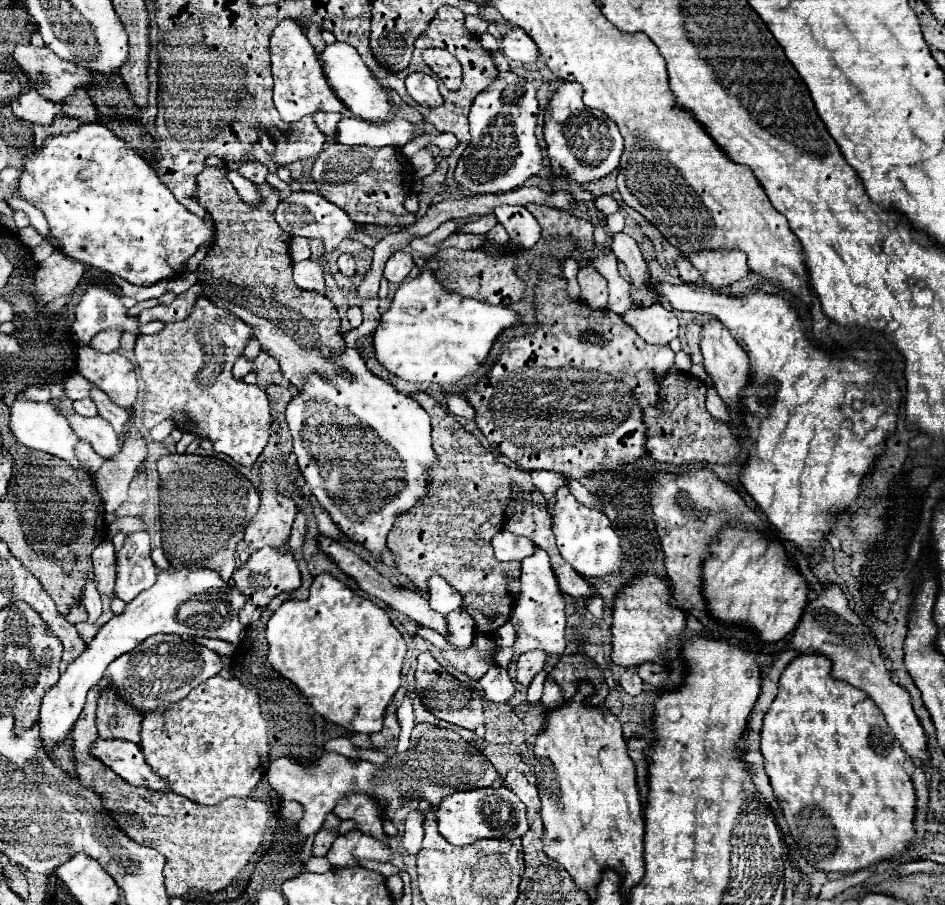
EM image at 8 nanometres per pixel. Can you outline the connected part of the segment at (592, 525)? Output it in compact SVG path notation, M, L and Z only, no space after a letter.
M560 486L556 490L550 518L552 518L552 530L554 530L562 558L580 576L596 578L596 576L604 576L604 574L620 568L624 558L622 558L622 550L620 550L620 538L614 532L612 522L596 508L590 508L590 506L584 506L582 502L578 502L566 486Z

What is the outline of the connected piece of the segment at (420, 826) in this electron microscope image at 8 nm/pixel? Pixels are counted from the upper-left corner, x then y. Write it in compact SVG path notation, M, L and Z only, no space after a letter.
M418 808L412 810L406 818L406 824L404 824L406 830L404 830L404 836L402 836L402 846L410 854L420 852L420 842L422 842L422 836L424 836L424 820L426 820L426 814L420 812Z

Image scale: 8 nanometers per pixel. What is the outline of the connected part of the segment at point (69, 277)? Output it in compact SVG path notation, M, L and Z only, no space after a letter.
M54 250L48 260L40 264L40 268L34 272L36 282L36 296L40 302L50 302L52 298L60 294L72 292L84 276L84 266L66 254L60 254Z

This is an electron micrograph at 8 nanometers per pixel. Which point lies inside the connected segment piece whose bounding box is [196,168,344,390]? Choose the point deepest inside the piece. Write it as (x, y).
(247, 271)

